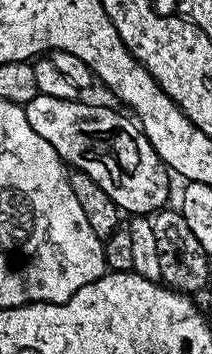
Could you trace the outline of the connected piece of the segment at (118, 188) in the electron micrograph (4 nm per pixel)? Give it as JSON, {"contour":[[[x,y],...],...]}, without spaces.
{"contour":[[[39,95],[24,107],[32,130],[36,130],[36,134],[40,134],[40,138],[44,138],[44,142],[48,142],[52,150],[56,150],[62,163],[88,174],[88,178],[92,178],[92,182],[96,182],[96,186],[100,186],[100,190],[104,190],[104,194],[108,194],[108,198],[112,198],[112,202],[116,202],[116,206],[123,213],[145,216],[167,207],[169,200],[166,199],[170,196],[172,176],[156,150],[152,150],[150,139],[142,133],[141,127],[129,115],[121,116],[102,104],[82,103],[81,99],[65,100]]]}

